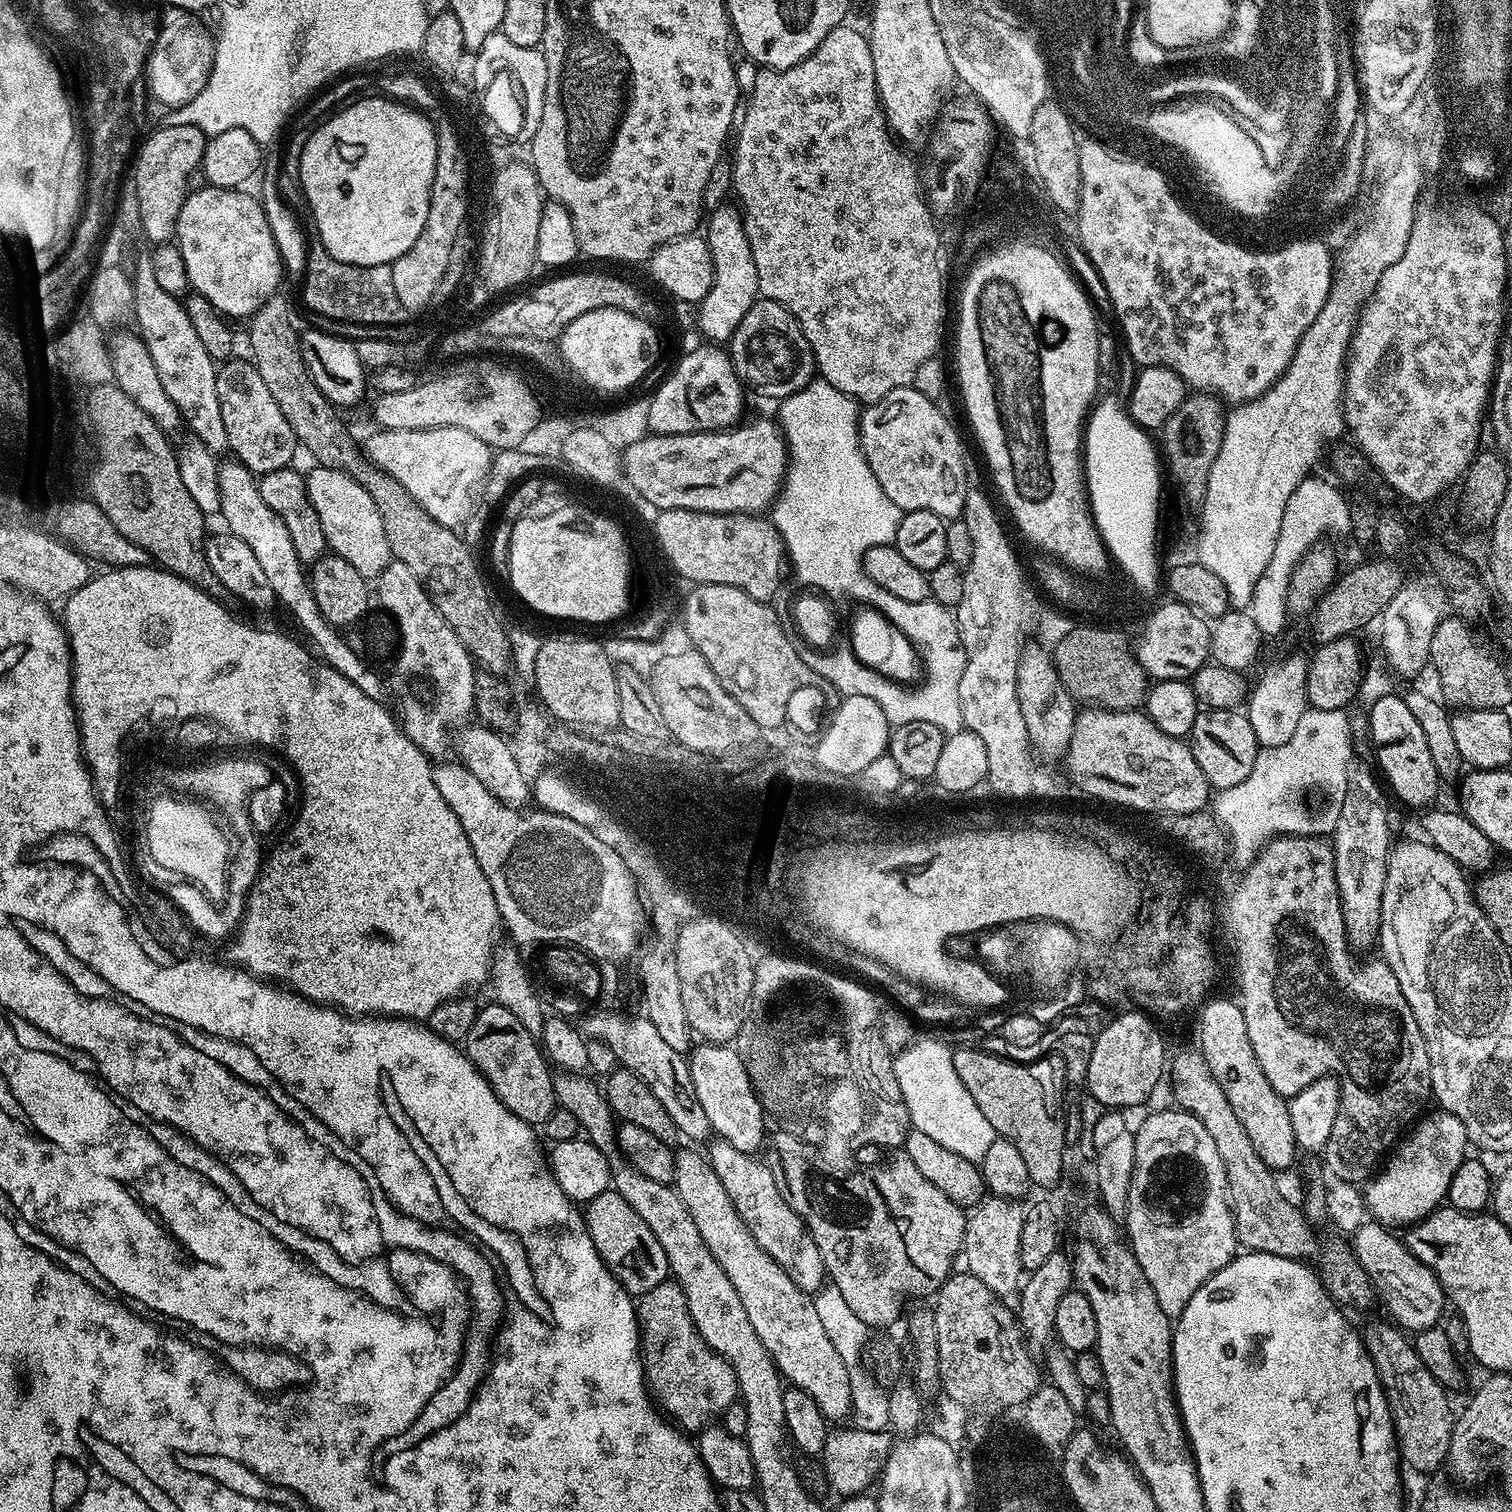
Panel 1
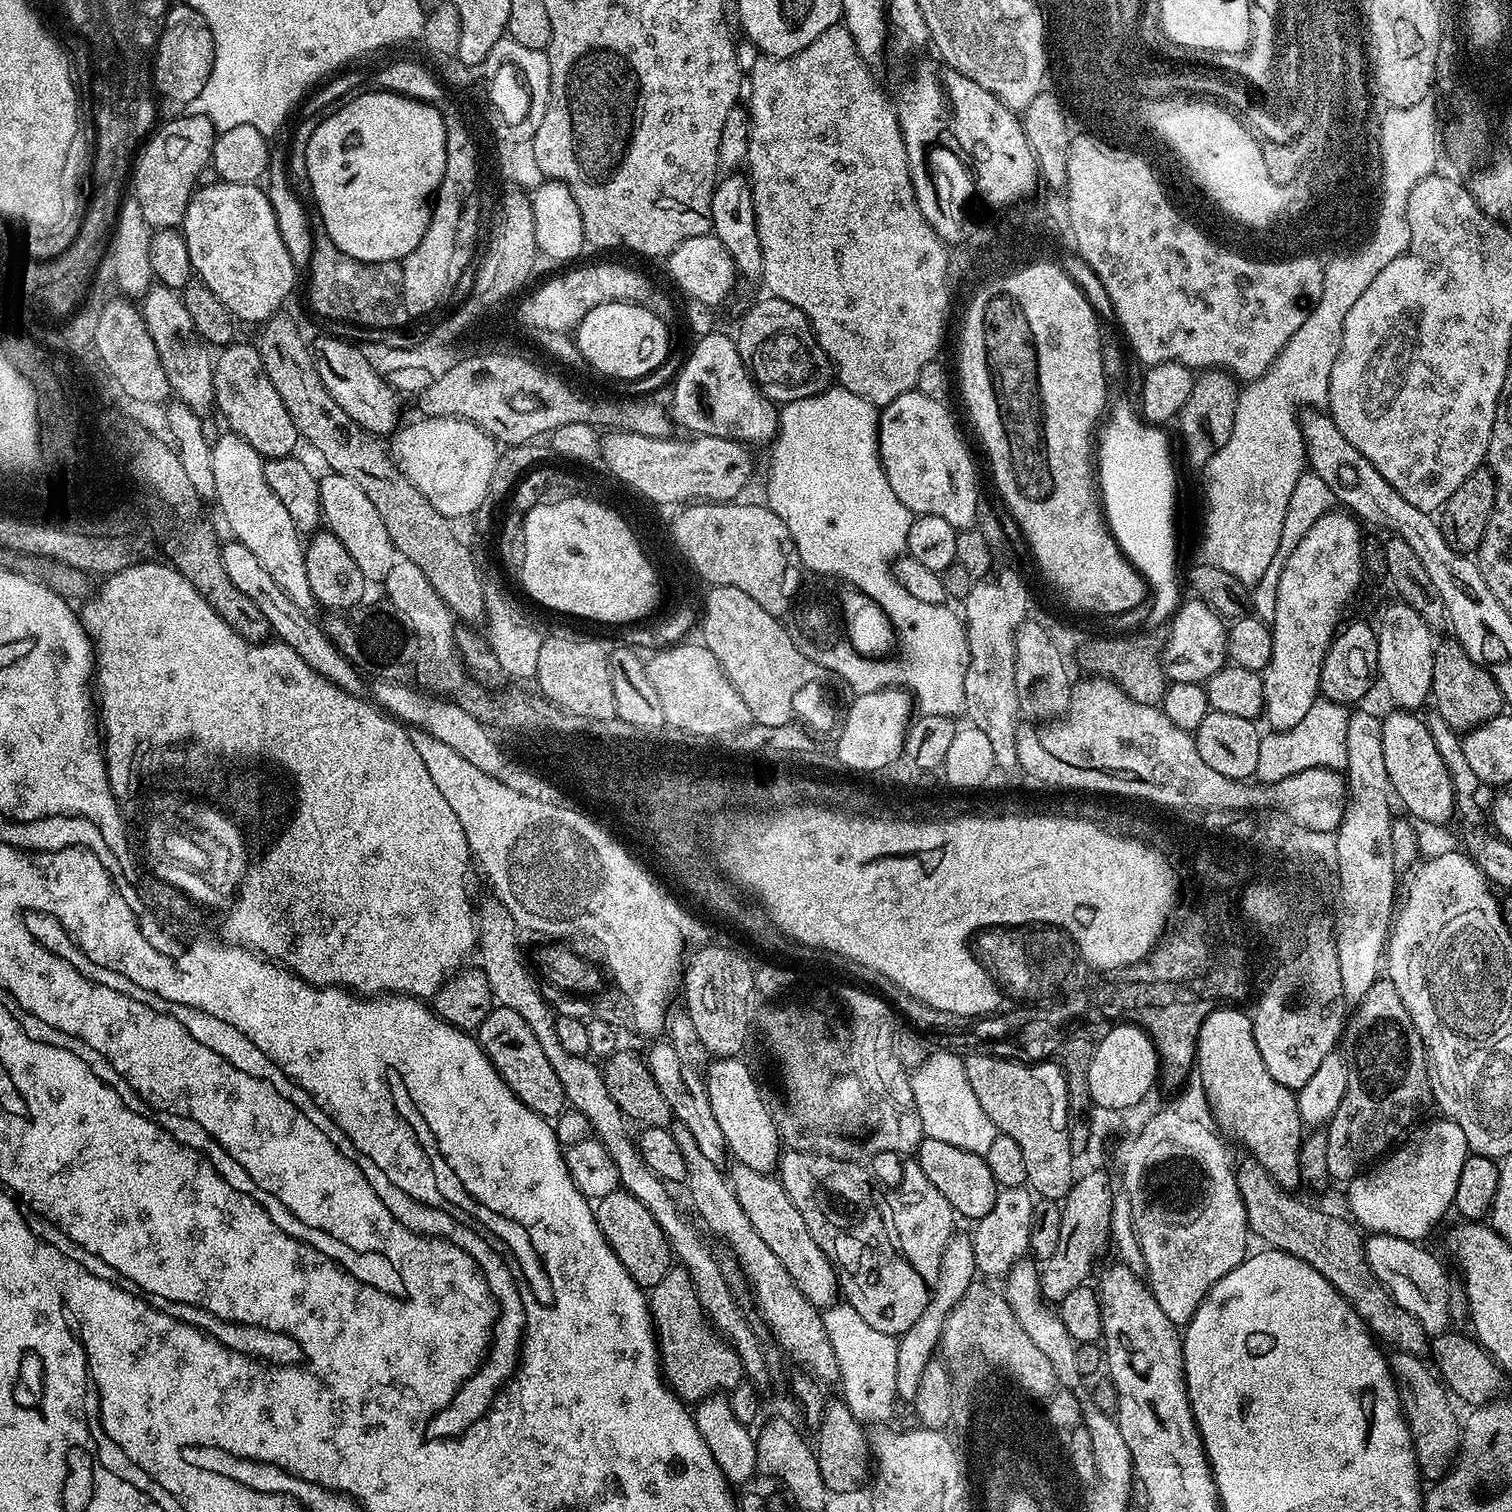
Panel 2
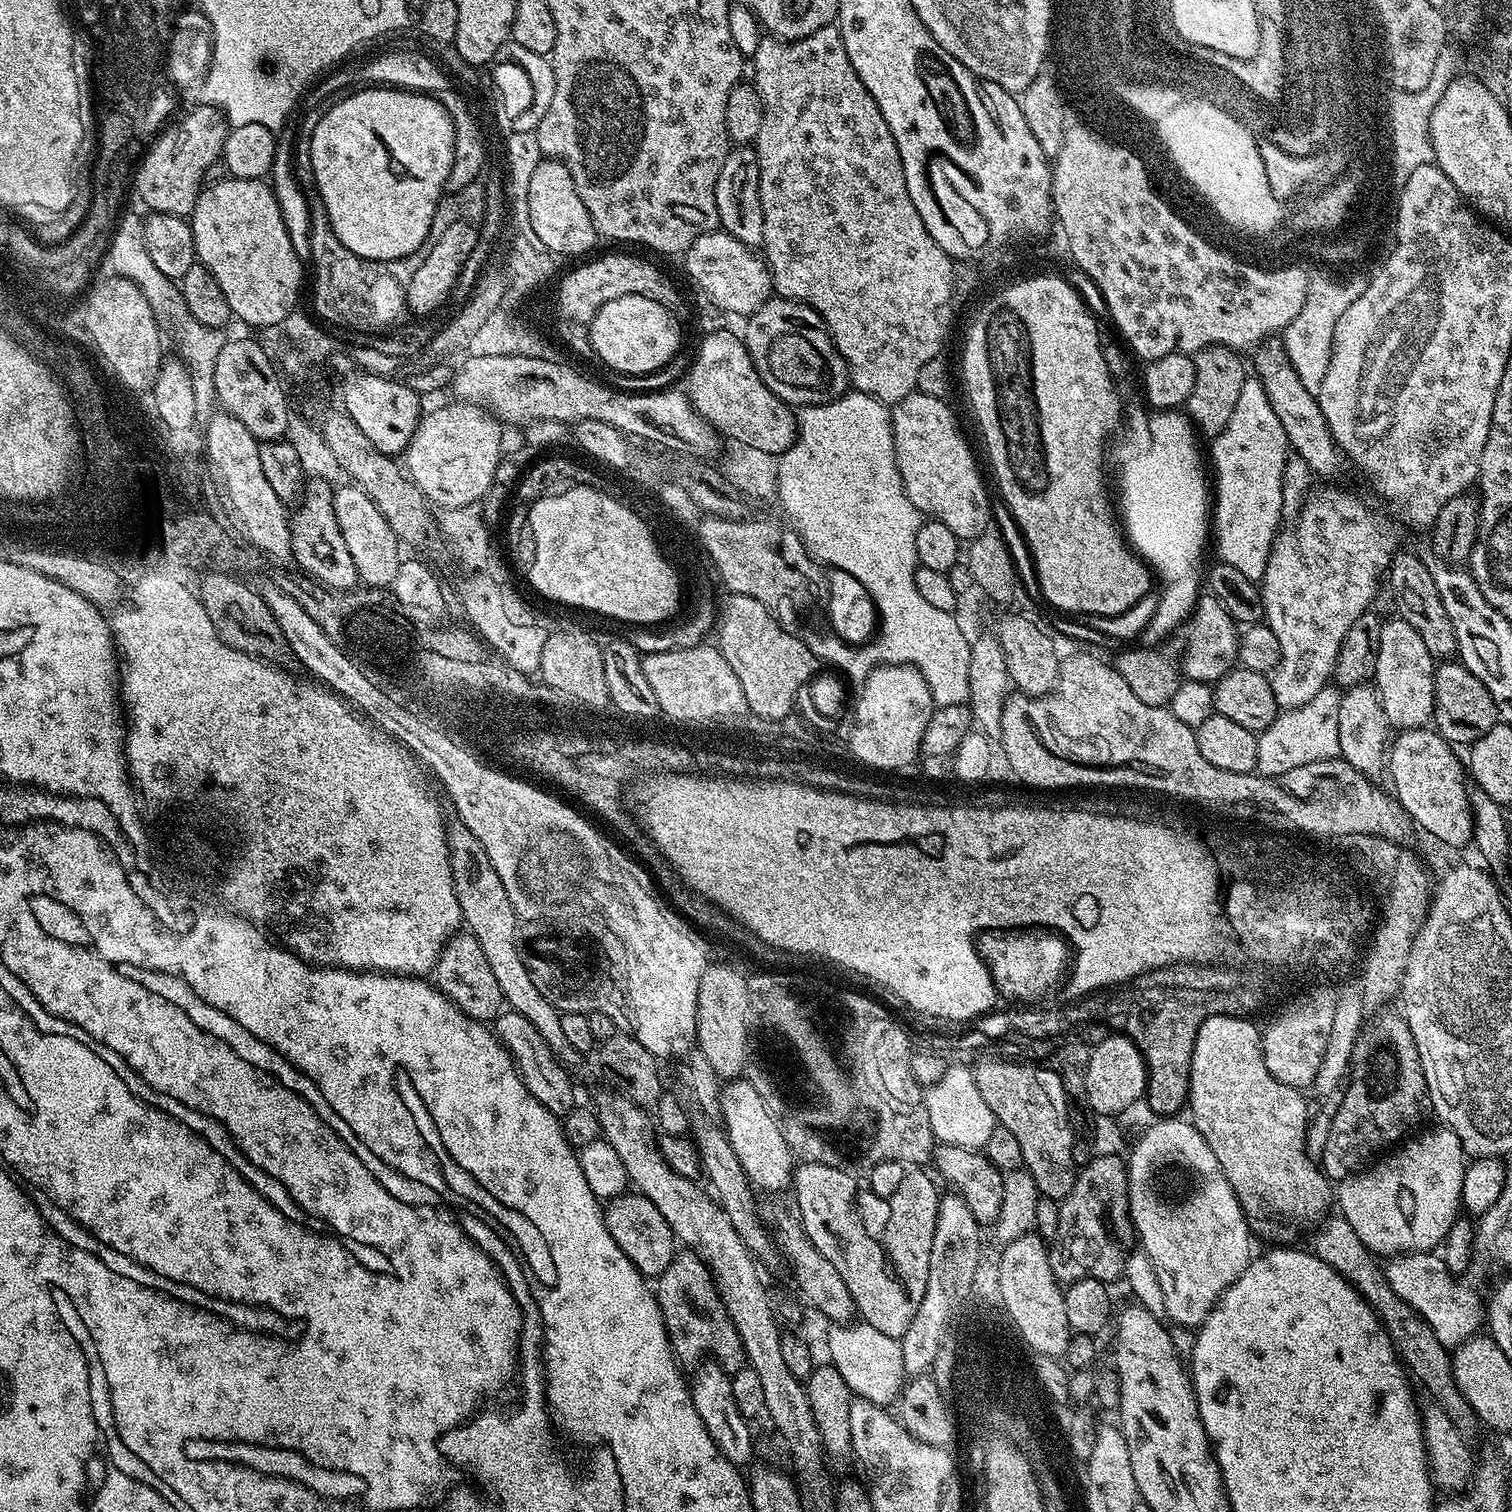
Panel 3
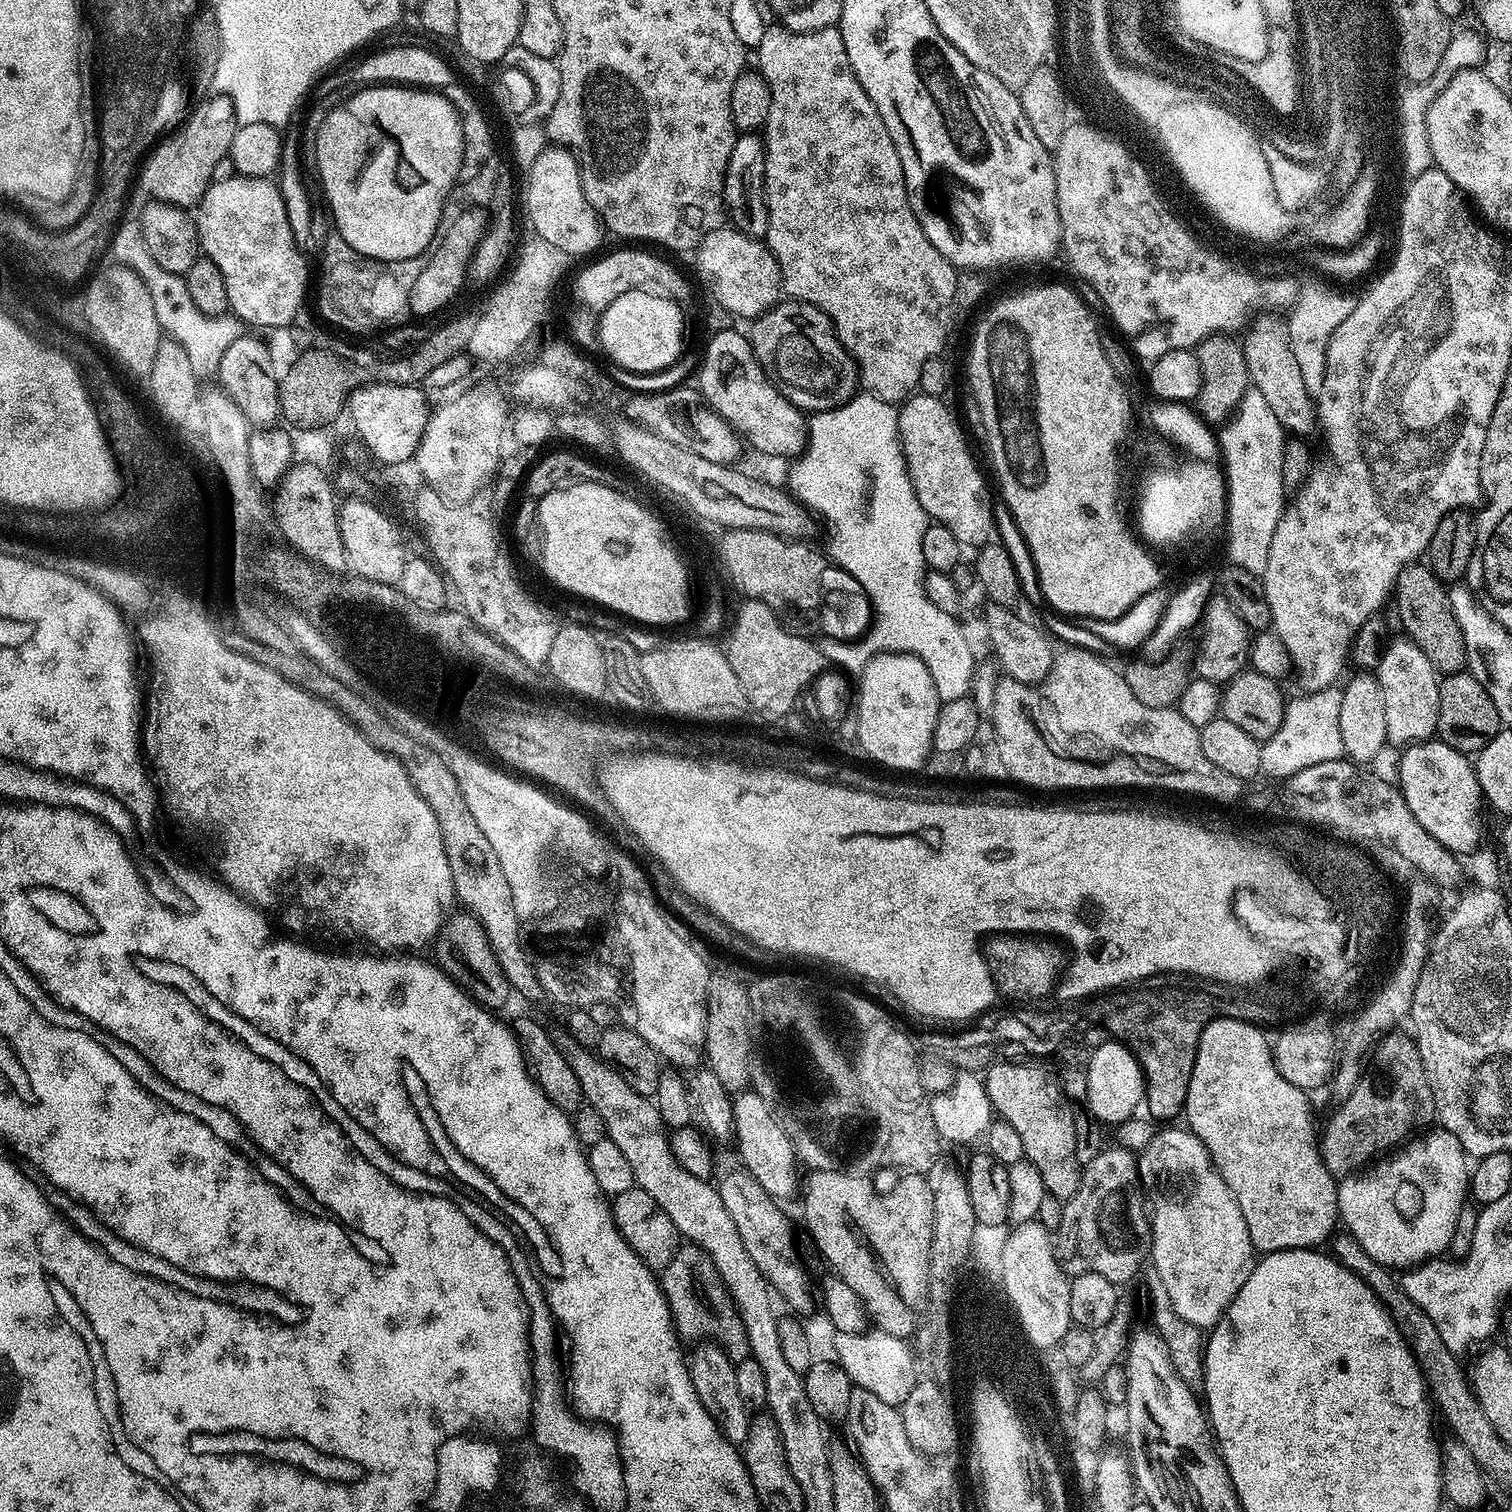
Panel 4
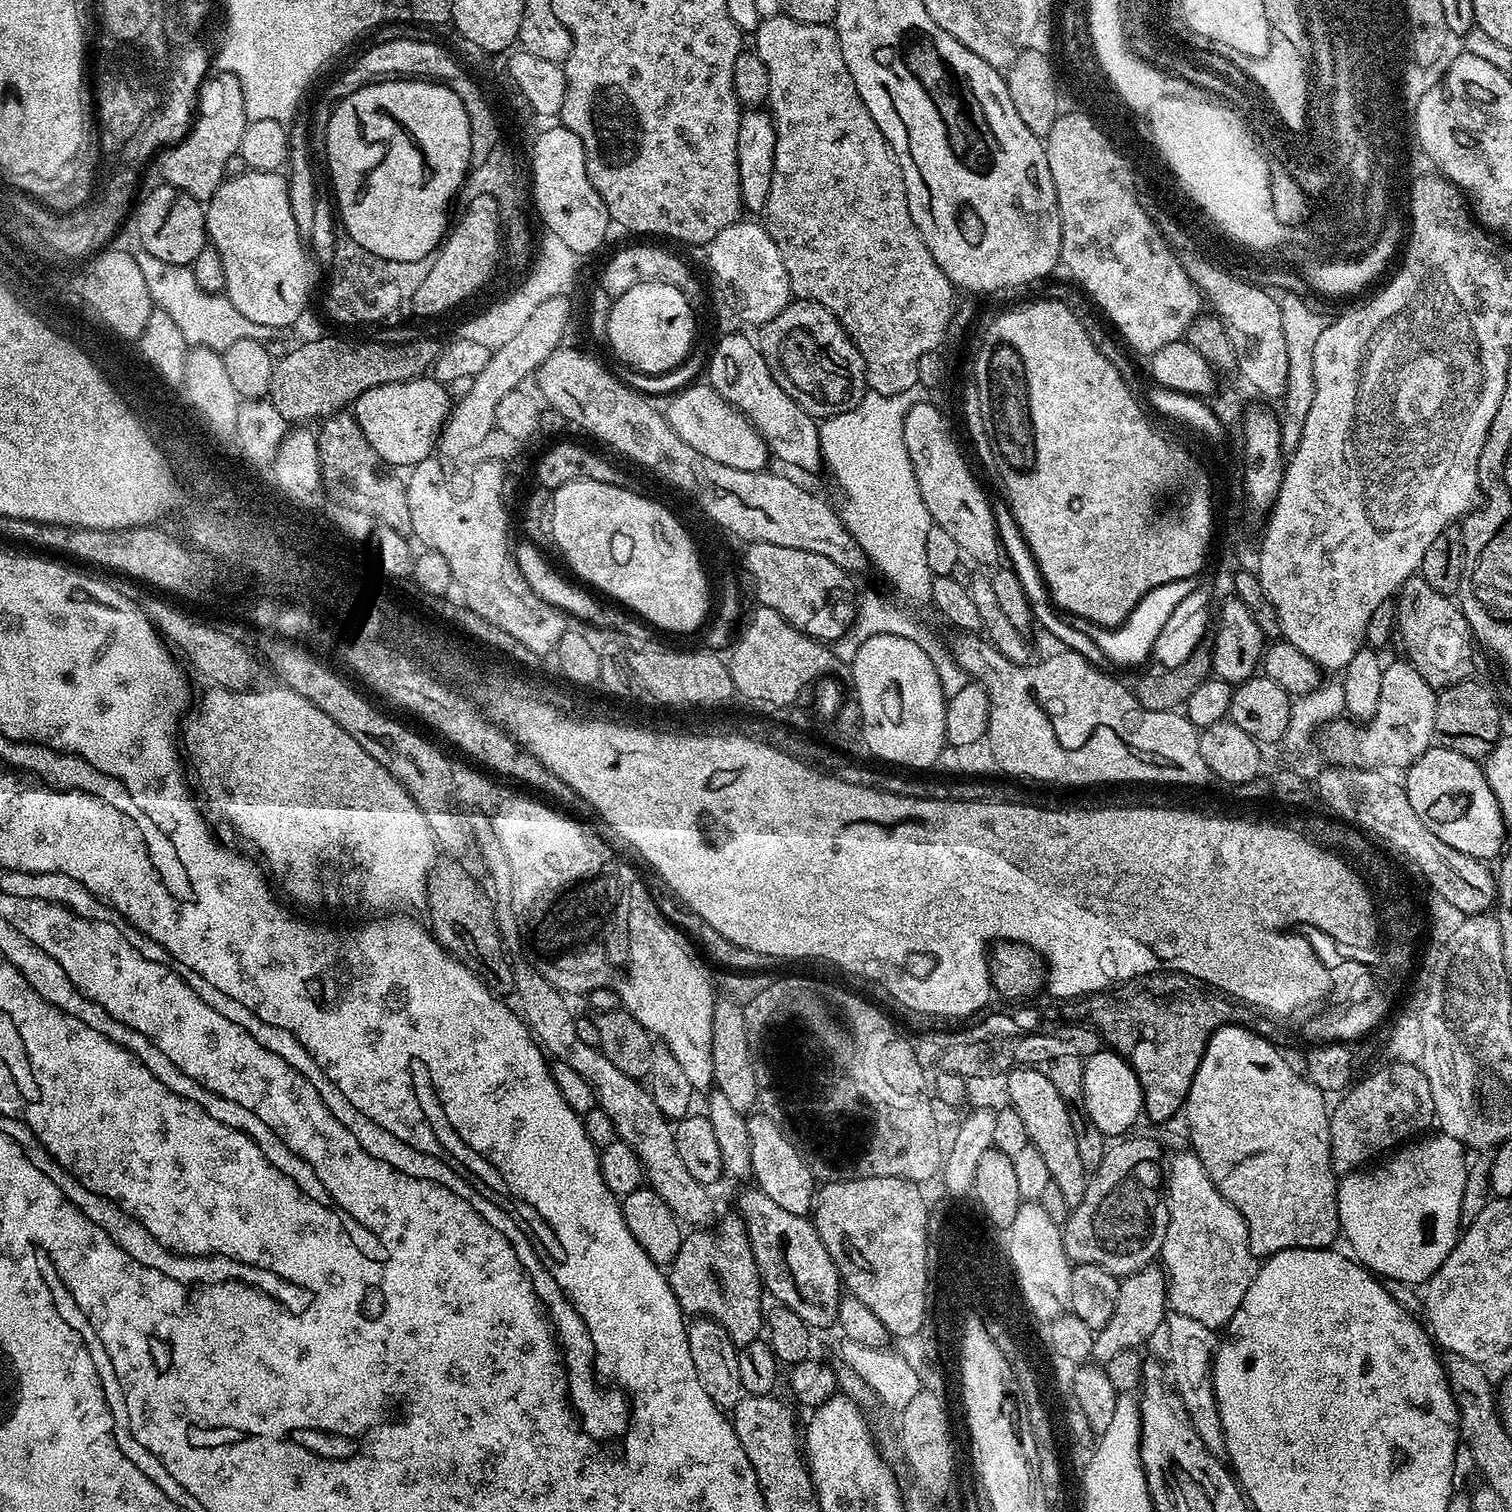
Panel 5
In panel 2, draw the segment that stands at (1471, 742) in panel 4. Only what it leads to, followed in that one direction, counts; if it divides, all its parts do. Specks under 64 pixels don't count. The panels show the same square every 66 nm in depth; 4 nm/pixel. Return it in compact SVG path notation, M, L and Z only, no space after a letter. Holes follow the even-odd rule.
M1454 638L1435 645L1434 674L1432 675L1431 703L1437 712L1459 734L1467 734L1479 724L1490 722L1505 711L1502 690L1494 682L1488 669L1478 666L1462 650ZM1436 703L1436 704L1435 704Z

